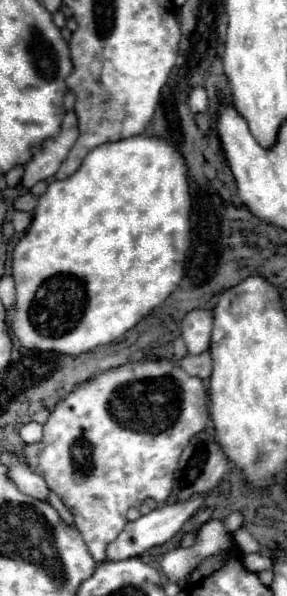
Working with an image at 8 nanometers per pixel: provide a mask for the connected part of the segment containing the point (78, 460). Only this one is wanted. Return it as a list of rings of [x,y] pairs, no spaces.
[[[140,360],[120,368],[102,372],[78,384],[64,400],[60,400],[44,424],[44,436],[36,444],[24,446],[24,460],[36,474],[40,474],[48,488],[64,502],[74,514],[76,528],[80,530],[92,558],[106,560],[106,546],[126,526],[128,508],[138,508],[146,498],[158,504],[166,502],[172,490],[174,472],[178,468],[184,446],[204,430],[208,422],[208,392],[200,378],[180,370],[176,362]]]

